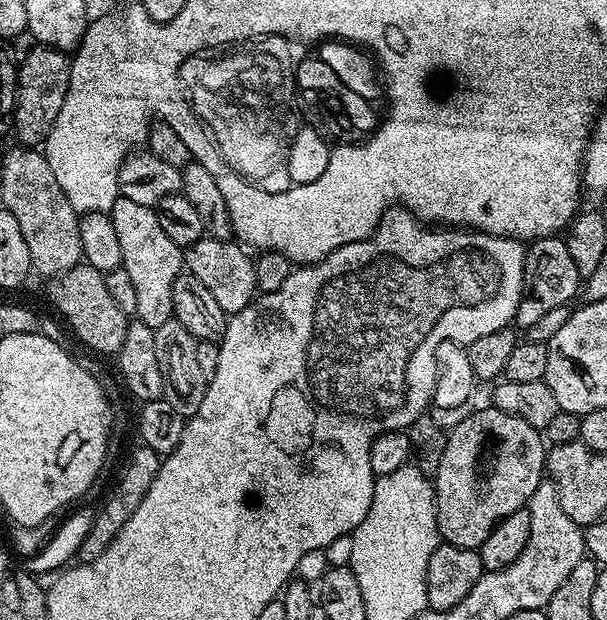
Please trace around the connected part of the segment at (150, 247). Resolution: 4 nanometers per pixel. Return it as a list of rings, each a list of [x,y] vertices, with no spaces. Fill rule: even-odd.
[[[118,198],[114,201],[110,218],[114,233],[118,233],[118,245],[122,245],[122,266],[126,273],[130,273],[130,282],[133,283],[137,296],[135,318],[153,329],[166,325],[166,321],[174,318],[174,281],[184,267],[181,247],[174,245],[174,241],[170,241],[166,233],[162,233],[162,224],[159,223],[155,210],[146,205]]]

